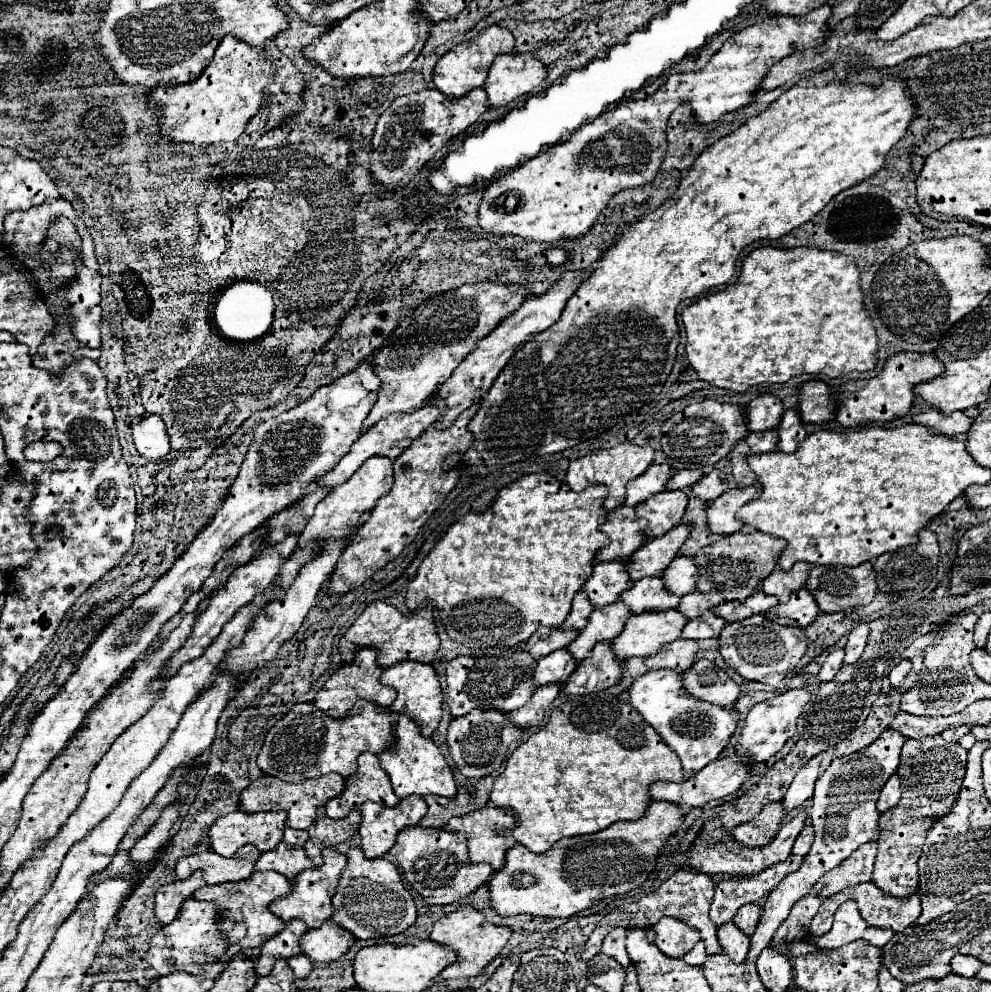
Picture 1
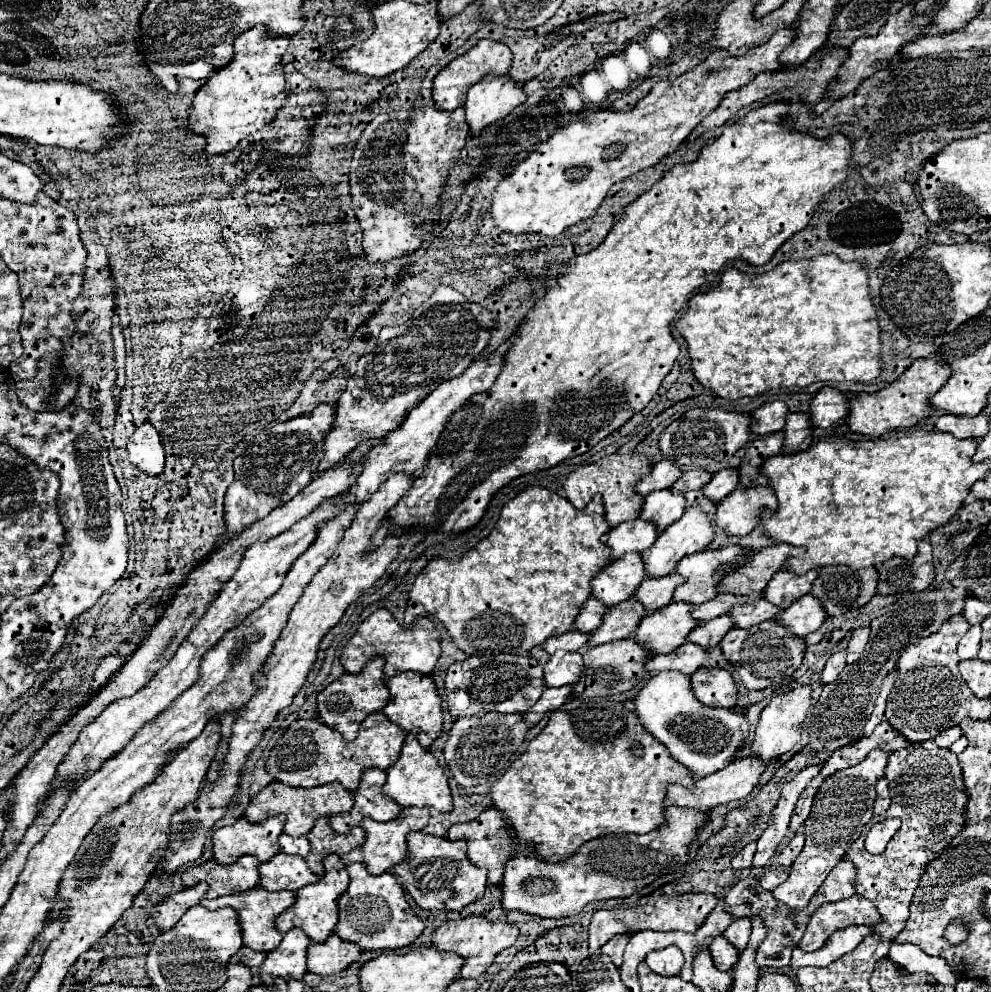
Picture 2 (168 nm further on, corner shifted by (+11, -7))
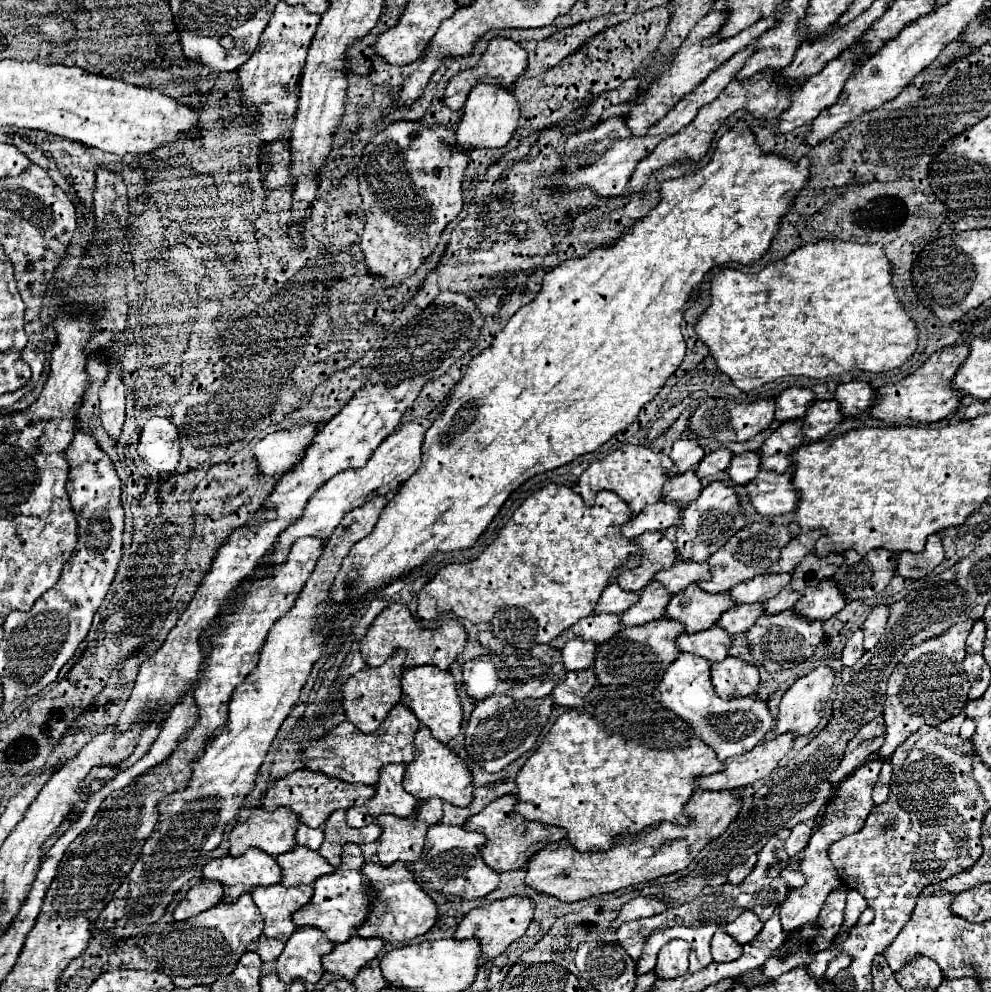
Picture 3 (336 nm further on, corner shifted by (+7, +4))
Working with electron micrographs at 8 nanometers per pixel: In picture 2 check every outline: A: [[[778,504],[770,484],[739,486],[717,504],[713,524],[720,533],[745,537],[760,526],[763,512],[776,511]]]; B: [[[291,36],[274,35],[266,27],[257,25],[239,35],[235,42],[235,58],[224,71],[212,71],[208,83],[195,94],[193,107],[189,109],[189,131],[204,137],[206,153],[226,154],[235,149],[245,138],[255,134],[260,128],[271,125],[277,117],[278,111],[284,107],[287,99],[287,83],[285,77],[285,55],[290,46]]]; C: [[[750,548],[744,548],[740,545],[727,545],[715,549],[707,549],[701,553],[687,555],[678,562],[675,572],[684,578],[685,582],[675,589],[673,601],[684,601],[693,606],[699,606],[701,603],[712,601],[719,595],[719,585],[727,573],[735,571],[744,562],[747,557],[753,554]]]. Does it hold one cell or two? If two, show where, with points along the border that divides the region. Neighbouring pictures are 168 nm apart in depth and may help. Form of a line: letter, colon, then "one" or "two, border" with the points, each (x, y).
A: one
B: one
C: one

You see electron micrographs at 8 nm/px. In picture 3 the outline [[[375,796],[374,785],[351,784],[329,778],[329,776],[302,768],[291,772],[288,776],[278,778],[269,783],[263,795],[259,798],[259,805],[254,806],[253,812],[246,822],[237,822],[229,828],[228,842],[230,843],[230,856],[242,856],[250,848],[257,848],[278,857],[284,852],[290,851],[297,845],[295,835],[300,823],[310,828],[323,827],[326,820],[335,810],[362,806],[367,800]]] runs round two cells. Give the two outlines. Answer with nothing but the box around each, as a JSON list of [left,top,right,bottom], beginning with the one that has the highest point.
[[259,767,375,828],[227,805,301,857]]

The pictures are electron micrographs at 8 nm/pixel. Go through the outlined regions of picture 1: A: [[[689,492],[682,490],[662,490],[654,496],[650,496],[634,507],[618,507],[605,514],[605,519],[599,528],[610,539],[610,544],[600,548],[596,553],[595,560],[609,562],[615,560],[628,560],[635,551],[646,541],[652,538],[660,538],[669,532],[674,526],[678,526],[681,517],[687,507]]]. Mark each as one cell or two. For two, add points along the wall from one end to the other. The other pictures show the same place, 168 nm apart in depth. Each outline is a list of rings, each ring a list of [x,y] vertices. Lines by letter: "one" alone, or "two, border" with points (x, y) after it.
A: two, border (634, 507), (635, 514), (646, 521), (640, 533), (646, 540)

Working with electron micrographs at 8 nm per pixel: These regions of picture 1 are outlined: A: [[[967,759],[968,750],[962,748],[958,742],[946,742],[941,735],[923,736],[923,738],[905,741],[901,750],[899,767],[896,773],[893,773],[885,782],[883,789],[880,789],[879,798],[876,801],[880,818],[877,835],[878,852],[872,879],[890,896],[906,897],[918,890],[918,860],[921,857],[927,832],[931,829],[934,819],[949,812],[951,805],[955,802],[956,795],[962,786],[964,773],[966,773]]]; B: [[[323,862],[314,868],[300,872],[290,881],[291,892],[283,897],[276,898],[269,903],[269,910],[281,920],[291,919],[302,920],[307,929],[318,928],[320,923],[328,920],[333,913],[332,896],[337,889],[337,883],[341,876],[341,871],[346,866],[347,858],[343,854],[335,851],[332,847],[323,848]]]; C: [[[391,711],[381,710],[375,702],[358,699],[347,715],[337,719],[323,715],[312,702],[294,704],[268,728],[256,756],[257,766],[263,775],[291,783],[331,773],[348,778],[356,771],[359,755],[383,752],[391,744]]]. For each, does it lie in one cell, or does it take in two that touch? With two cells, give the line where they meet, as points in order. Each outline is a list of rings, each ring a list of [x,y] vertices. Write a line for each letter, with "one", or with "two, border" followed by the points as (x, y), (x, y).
A: two, border (896, 772), (900, 781), (901, 797), (894, 806), (880, 813)
B: one
C: one

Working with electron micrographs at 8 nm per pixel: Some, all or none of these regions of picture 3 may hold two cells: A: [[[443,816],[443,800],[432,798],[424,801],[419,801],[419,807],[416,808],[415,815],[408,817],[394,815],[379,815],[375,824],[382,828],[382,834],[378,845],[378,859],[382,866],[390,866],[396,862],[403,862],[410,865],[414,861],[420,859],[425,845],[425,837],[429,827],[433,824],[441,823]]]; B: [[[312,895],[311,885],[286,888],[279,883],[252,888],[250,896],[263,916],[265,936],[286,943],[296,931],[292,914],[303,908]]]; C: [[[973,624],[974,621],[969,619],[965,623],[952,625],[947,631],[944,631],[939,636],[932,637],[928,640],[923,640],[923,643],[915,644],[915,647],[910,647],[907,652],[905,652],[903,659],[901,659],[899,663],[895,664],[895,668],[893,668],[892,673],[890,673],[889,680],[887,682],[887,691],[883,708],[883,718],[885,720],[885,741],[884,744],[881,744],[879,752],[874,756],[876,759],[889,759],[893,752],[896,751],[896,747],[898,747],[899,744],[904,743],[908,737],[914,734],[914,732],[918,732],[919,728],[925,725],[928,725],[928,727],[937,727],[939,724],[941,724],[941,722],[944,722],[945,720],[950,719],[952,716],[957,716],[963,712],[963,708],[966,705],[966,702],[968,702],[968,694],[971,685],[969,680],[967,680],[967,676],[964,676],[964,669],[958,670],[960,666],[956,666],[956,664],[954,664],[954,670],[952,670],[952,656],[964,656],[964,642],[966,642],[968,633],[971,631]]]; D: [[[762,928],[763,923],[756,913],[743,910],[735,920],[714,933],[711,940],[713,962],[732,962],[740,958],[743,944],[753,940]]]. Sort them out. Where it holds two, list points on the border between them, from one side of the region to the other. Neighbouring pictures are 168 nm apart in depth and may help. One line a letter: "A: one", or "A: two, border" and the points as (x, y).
A: one
B: one
C: one
D: two, border (721, 928), (732, 937), (742, 945)

